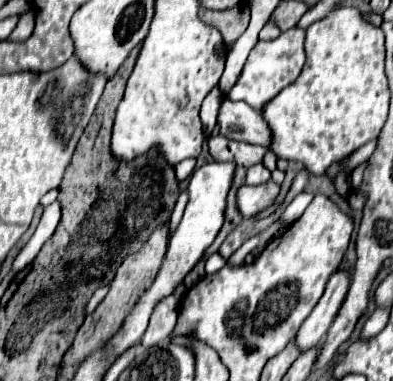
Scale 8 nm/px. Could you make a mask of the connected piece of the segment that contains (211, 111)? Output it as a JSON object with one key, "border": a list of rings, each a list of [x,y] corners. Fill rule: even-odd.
{"border":[[[217,85],[210,91],[201,105],[200,118],[206,136],[212,133],[217,124],[217,115],[221,102],[220,95],[222,95],[222,93]]]}

